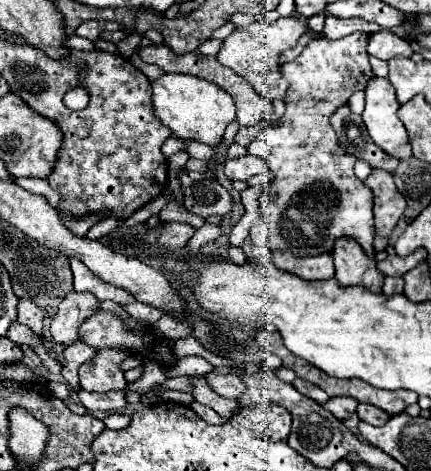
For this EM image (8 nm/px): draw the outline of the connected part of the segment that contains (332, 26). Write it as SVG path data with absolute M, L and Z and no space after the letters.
M327 16L325 18L325 28L323 28L323 36L325 38L331 38L331 40L337 40L337 38L343 38L347 34L353 34L353 32L365 32L365 34L373 34L373 32L379 32L381 28L373 22L367 22L367 20L361 20L361 18L349 18L349 20L337 20L335 16Z

